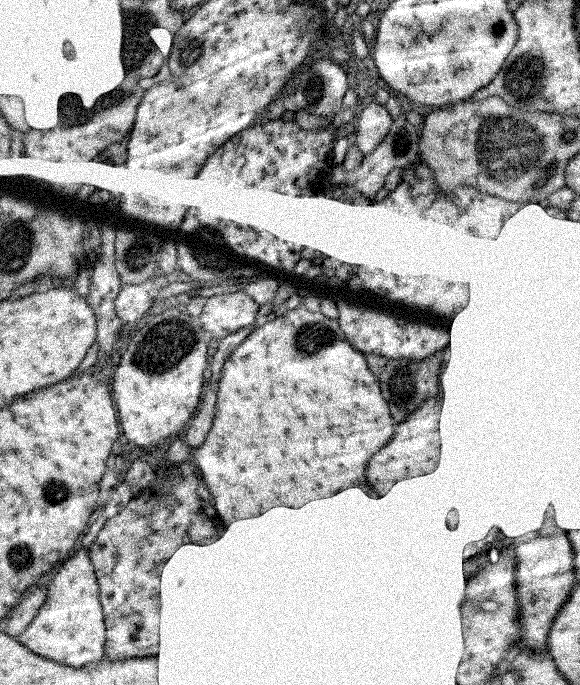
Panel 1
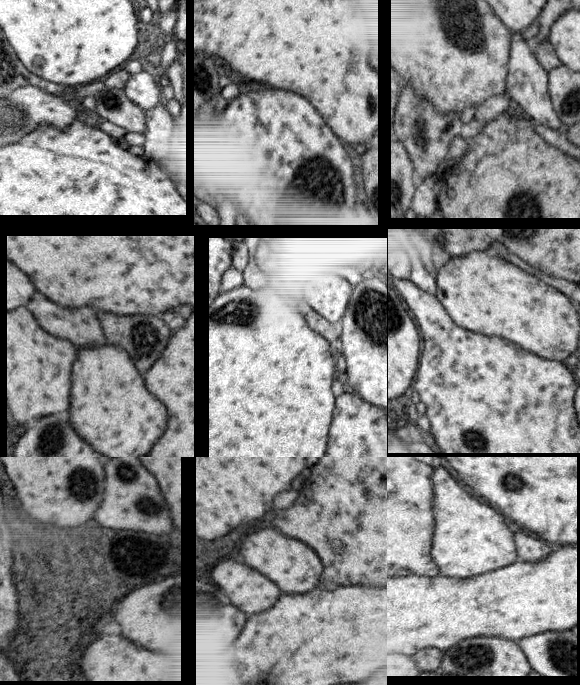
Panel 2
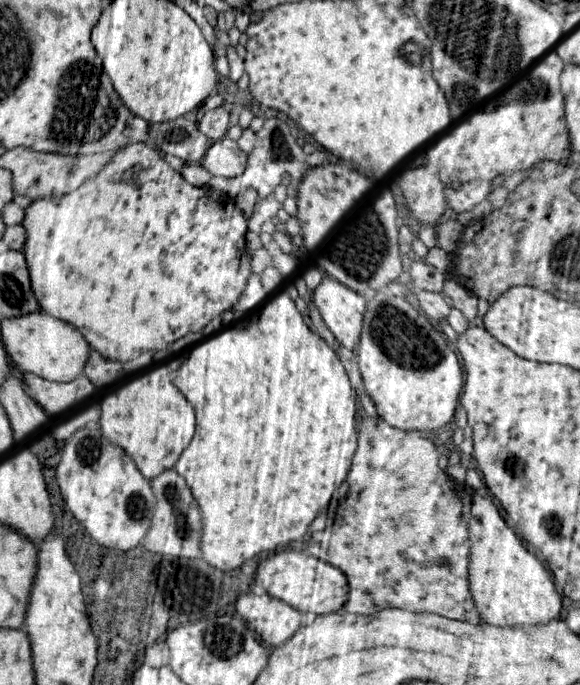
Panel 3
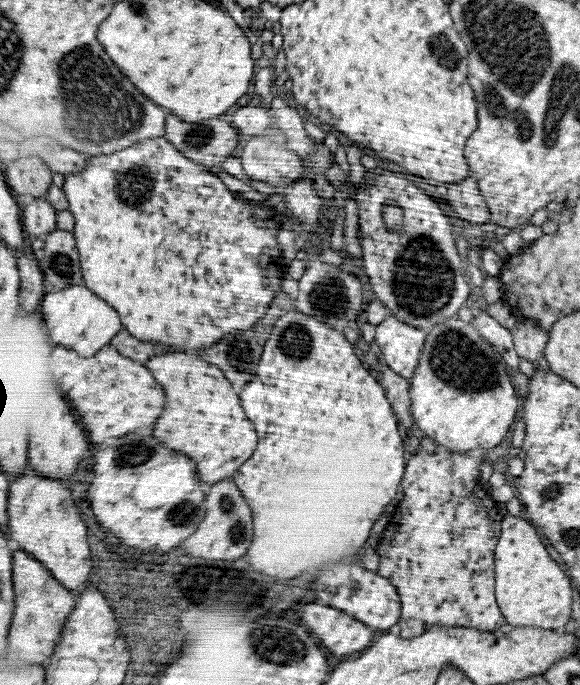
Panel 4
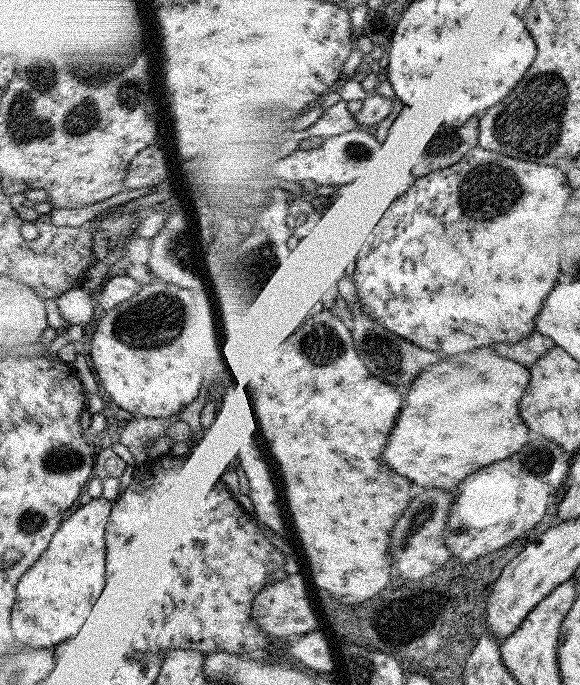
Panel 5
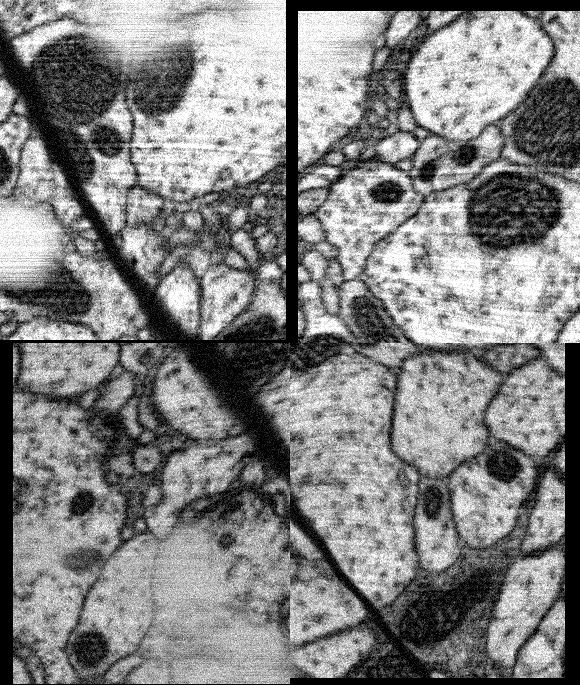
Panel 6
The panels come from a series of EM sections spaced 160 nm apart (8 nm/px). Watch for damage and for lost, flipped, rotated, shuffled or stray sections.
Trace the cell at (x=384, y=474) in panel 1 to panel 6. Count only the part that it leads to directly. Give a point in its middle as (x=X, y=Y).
(x=440, y=418)

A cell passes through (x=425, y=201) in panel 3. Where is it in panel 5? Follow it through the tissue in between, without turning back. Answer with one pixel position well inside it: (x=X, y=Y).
(x=153, y=166)

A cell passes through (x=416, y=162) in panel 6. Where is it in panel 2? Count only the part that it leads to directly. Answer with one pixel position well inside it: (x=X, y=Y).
(x=111, y=103)

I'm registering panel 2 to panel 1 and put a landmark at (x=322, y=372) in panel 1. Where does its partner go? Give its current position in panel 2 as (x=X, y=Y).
(x=231, y=342)

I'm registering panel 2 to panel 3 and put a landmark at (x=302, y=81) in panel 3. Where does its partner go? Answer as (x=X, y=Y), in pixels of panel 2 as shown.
(x=230, y=31)

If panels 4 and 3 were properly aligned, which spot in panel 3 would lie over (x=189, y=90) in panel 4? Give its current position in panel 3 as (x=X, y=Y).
(x=156, y=88)

